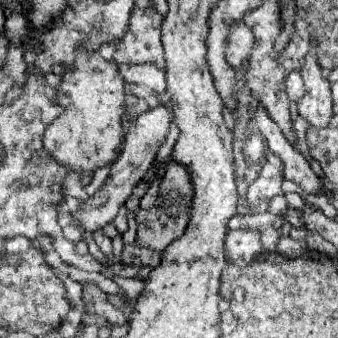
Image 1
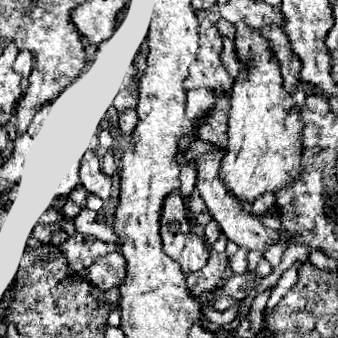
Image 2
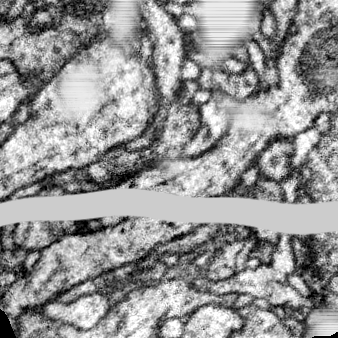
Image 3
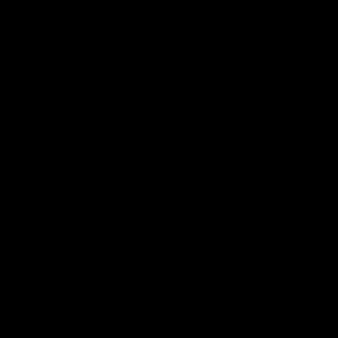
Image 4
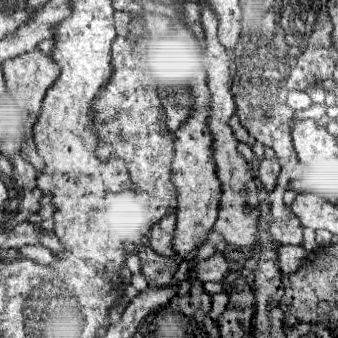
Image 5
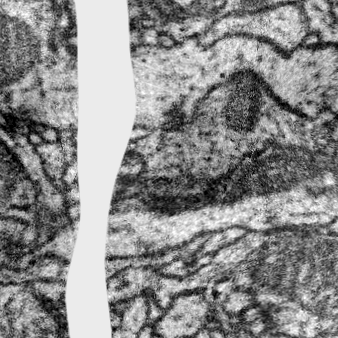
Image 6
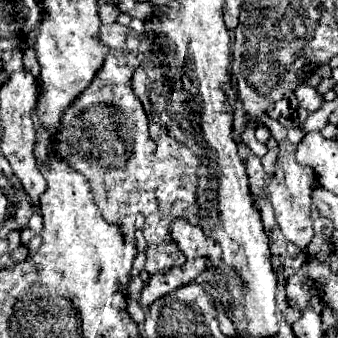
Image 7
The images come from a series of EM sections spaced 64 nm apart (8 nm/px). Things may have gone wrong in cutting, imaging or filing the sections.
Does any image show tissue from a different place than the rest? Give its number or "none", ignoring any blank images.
none

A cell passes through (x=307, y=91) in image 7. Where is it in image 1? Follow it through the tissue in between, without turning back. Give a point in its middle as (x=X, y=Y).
(x=295, y=90)

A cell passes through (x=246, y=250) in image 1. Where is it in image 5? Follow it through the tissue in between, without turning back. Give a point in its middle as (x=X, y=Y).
(x=216, y=269)

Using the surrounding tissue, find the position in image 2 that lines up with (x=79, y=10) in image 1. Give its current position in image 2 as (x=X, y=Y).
(x=269, y=31)

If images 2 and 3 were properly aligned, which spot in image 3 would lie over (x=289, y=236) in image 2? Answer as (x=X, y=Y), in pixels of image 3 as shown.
(x=148, y=14)

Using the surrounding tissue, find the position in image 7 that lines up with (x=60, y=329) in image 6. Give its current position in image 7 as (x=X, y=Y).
(x=333, y=240)

